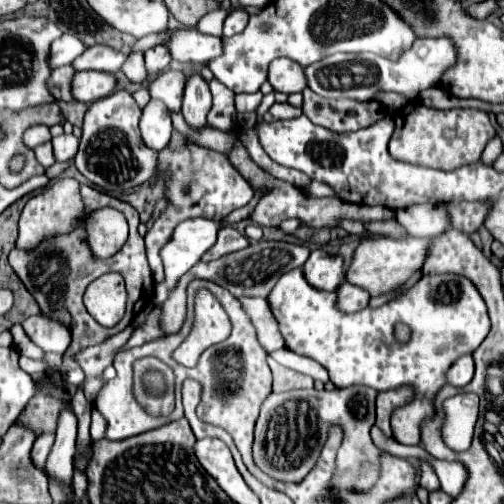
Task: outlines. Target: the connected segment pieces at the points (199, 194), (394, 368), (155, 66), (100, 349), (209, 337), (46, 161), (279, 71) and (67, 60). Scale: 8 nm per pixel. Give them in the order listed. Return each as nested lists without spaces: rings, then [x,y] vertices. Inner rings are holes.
[[[173,131],[171,143],[163,149],[159,155],[159,165],[157,165],[165,175],[165,195],[167,195],[167,209],[165,213],[153,223],[153,227],[145,235],[145,245],[147,245],[147,259],[153,271],[155,283],[161,283],[165,279],[163,273],[163,263],[159,257],[159,249],[171,239],[171,233],[175,225],[189,217],[205,217],[213,221],[223,221],[231,211],[247,205],[253,199],[253,189],[251,185],[241,177],[239,171],[231,167],[227,157],[223,153],[199,147],[195,143],[189,143],[181,133]]]
[[[293,269],[281,275],[277,285],[271,289],[267,303],[279,325],[285,347],[297,355],[319,361],[329,371],[335,387],[347,387],[353,383],[377,391],[397,389],[401,385],[415,387],[415,399],[405,407],[399,407],[391,417],[393,437],[403,445],[419,445],[419,425],[425,417],[433,415],[433,397],[439,387],[447,383],[447,369],[461,355],[473,353],[491,327],[483,297],[475,293],[475,285],[467,277],[455,273],[423,275],[407,293],[393,297],[377,309],[365,307],[359,313],[341,313],[335,309],[335,293],[311,287],[305,281],[303,271]],[[395,323],[411,327],[411,339],[407,343],[401,345],[387,337],[377,339],[377,345],[359,341],[361,333],[375,331],[375,335],[393,335]]]
[[[157,45],[144,53],[147,73],[163,71],[172,61],[167,48],[164,45]]]
[[[125,327],[123,331],[115,333],[109,337],[109,341],[105,339],[103,343],[99,345],[93,345],[93,347],[87,347],[83,349],[79,355],[77,355],[77,363],[81,365],[83,373],[85,373],[85,385],[83,385],[83,391],[85,391],[85,397],[89,403],[95,401],[97,393],[101,391],[101,387],[105,385],[105,379],[103,379],[103,371],[105,367],[111,365],[115,353],[127,343],[127,339],[131,337],[133,333],[133,327]]]
[[[205,289],[197,293],[195,299],[195,325],[181,347],[172,354],[173,359],[185,367],[195,367],[199,355],[219,343],[225,341],[231,333],[231,321],[227,321],[227,313],[215,301],[211,293]]]
[[[43,143],[43,145],[35,147],[35,155],[37,155],[39,163],[41,163],[45,169],[51,167],[51,165],[55,163],[55,155],[53,155],[53,147],[51,147],[51,143]]]
[[[279,59],[269,65],[267,81],[273,85],[275,91],[281,91],[287,95],[301,93],[307,87],[307,81],[303,77],[303,67],[287,59]]]
[[[61,35],[57,41],[51,43],[51,49],[49,49],[49,67],[55,69],[59,65],[71,65],[71,61],[83,53],[85,45],[77,39],[77,37],[71,37],[71,35]]]

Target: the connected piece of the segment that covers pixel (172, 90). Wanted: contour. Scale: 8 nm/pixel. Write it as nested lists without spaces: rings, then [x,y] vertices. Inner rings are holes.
[[[163,71],[149,83],[149,91],[153,99],[163,101],[171,113],[181,111],[183,101],[183,89],[187,83],[187,75],[181,71]]]

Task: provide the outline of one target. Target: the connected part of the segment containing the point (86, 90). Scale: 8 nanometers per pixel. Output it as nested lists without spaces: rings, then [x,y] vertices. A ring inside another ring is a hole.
[[[81,71],[71,79],[71,95],[75,101],[93,103],[107,97],[115,89],[115,77],[99,71]]]

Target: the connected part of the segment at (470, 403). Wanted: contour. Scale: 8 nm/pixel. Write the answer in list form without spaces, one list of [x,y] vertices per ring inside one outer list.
[[[459,393],[455,397],[449,397],[443,401],[443,425],[441,425],[441,439],[443,443],[455,451],[455,453],[463,453],[469,449],[471,441],[473,441],[473,429],[475,423],[479,419],[479,397],[475,393]]]

